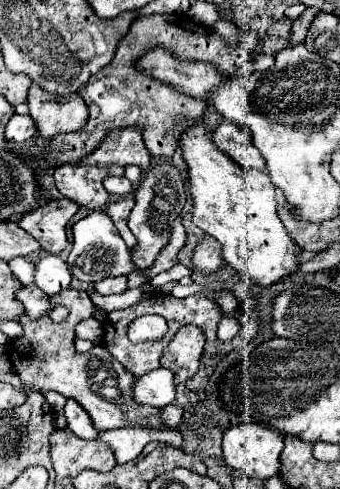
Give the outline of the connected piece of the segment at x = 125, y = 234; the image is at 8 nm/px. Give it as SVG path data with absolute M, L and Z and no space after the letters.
M128 195L126 199L120 199L120 201L116 201L116 203L110 203L108 209L106 209L106 213L112 217L116 229L120 231L122 239L126 241L126 245L128 245L130 249L136 245L136 239L134 239L132 231L128 229L128 217L130 217L132 207L134 207L134 197Z

